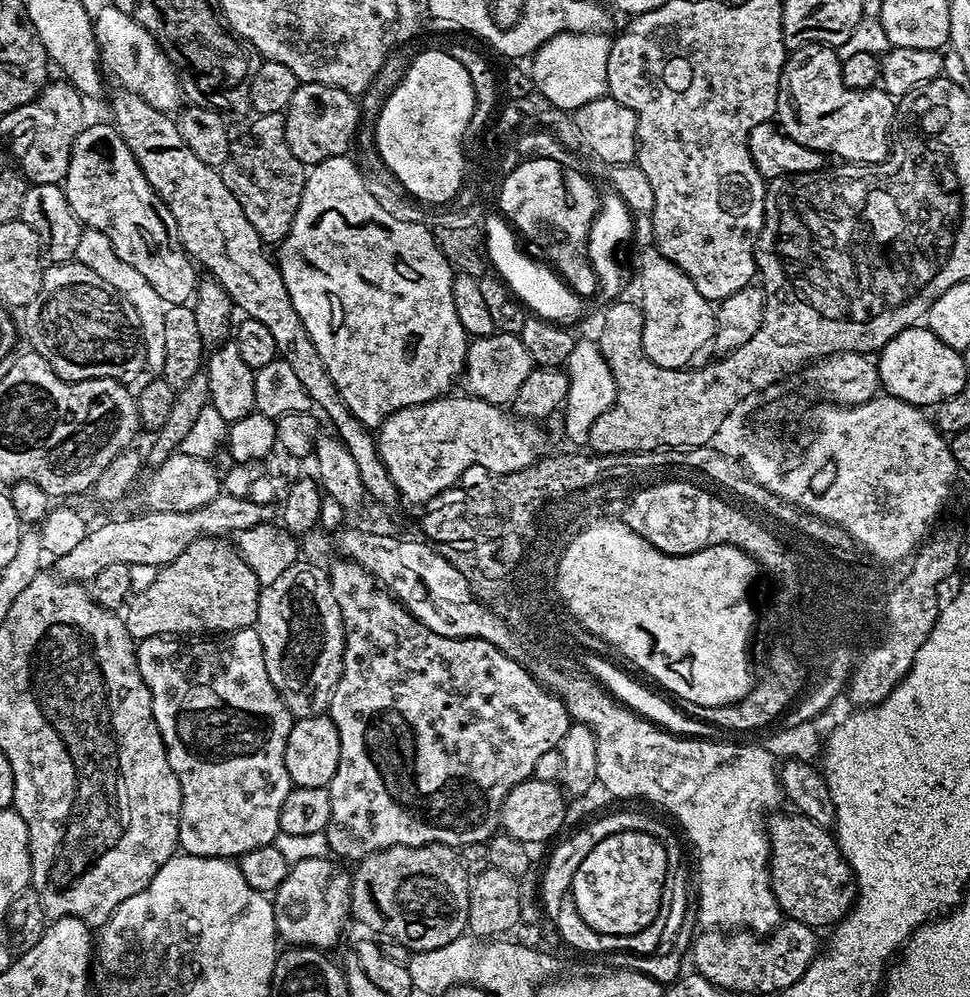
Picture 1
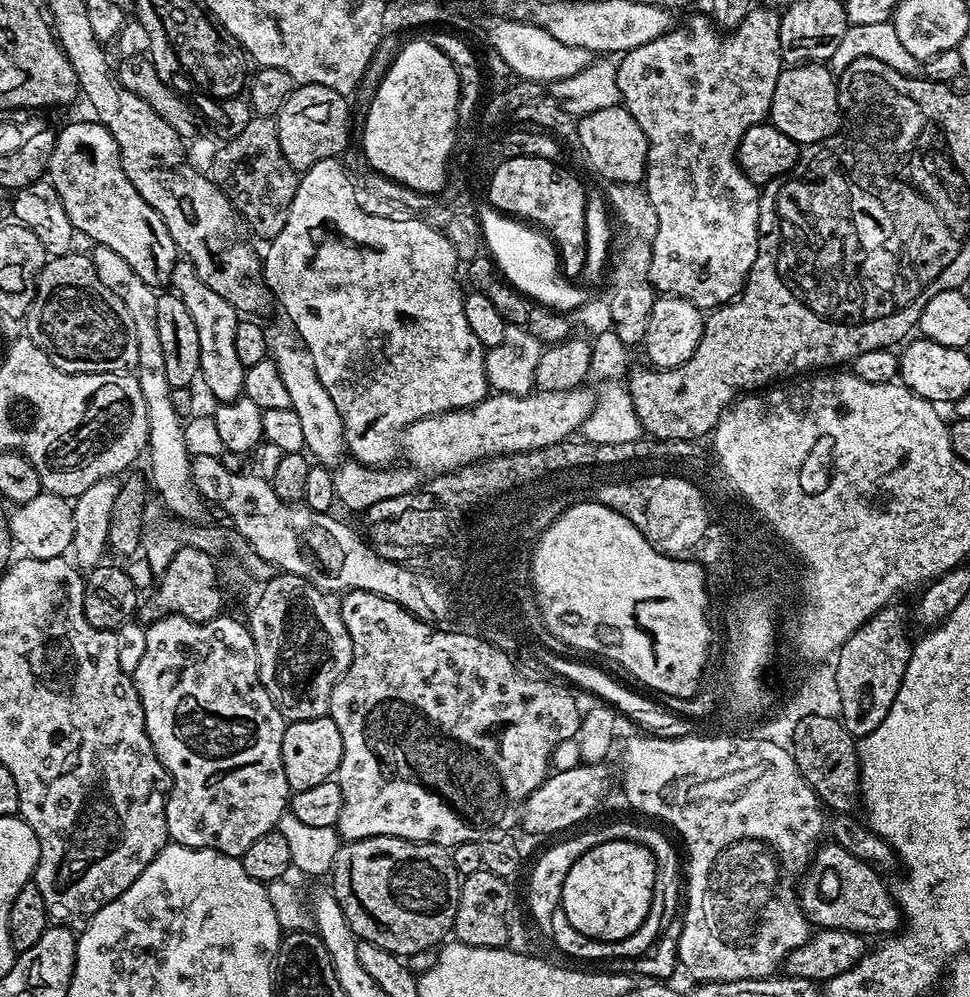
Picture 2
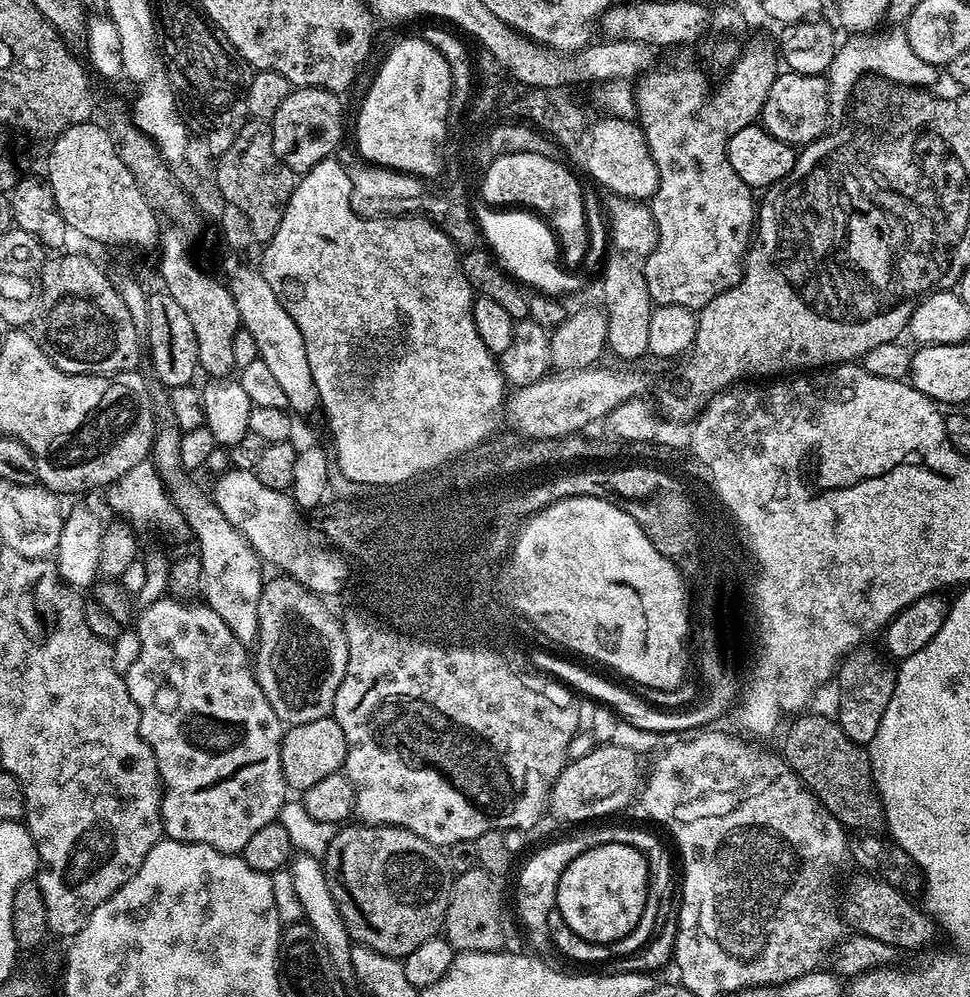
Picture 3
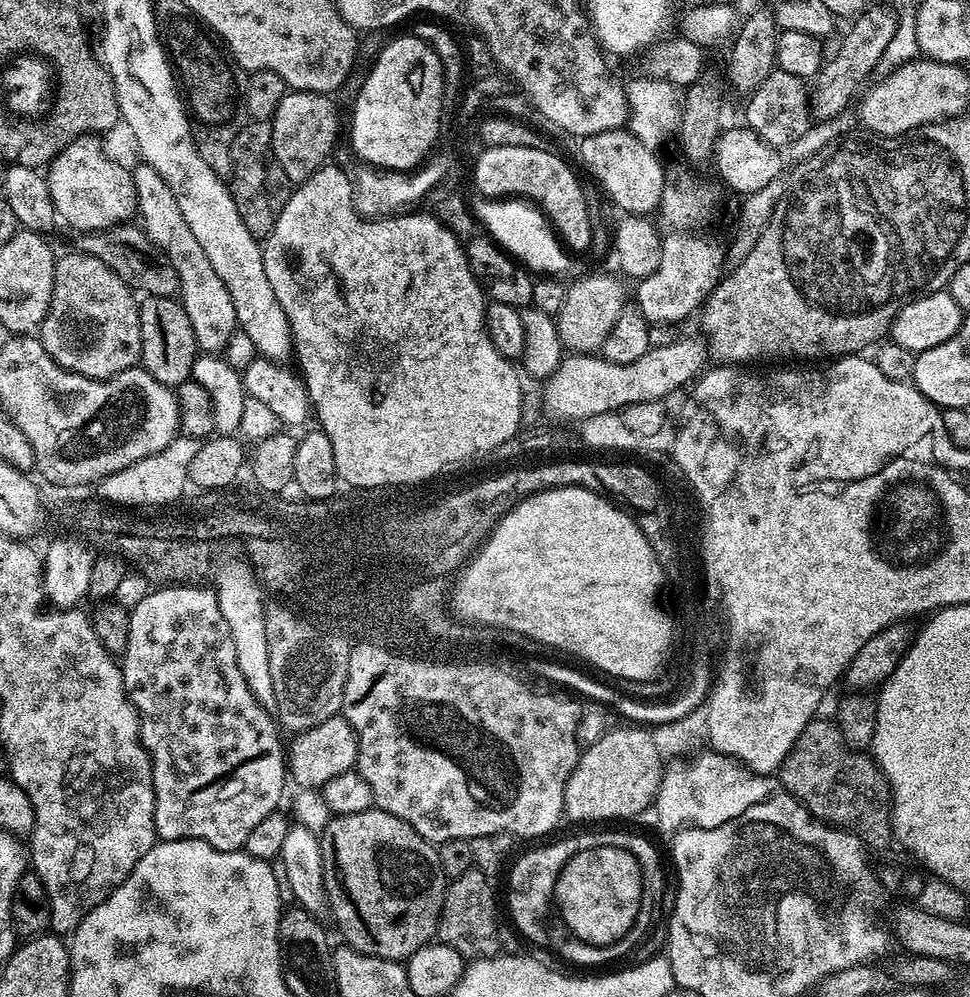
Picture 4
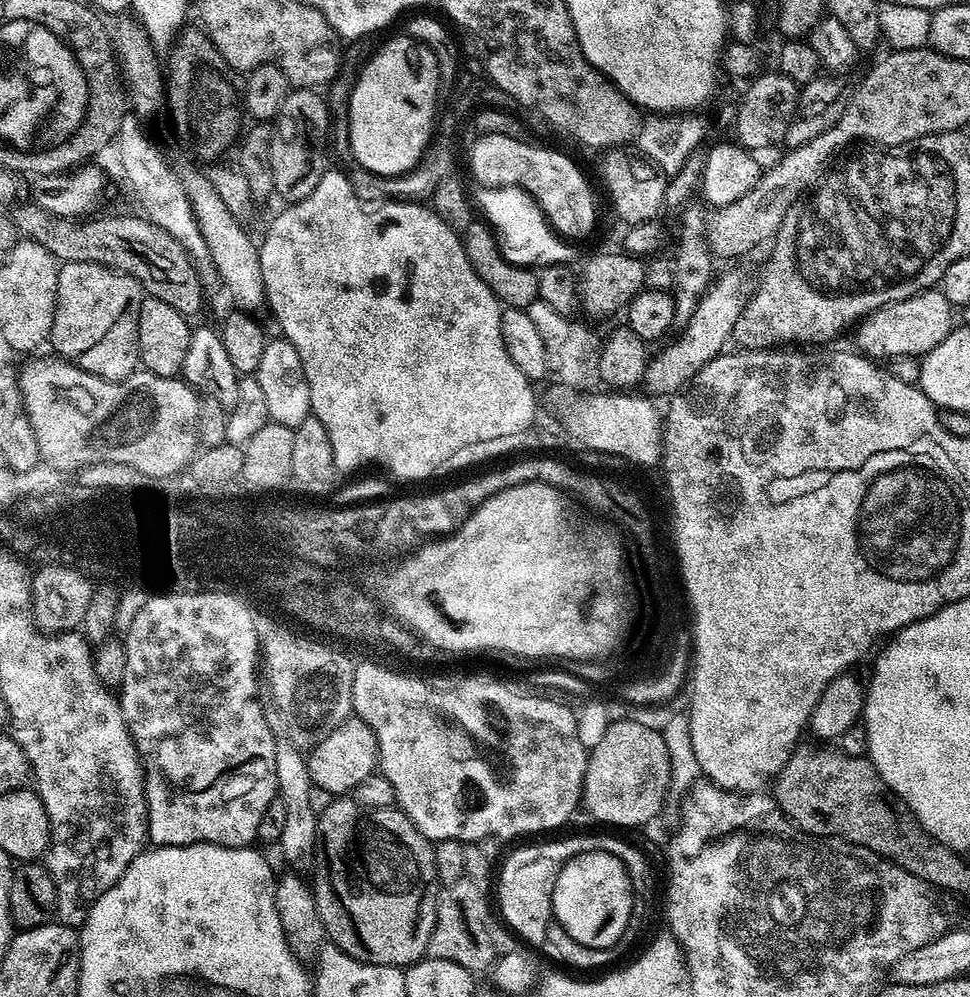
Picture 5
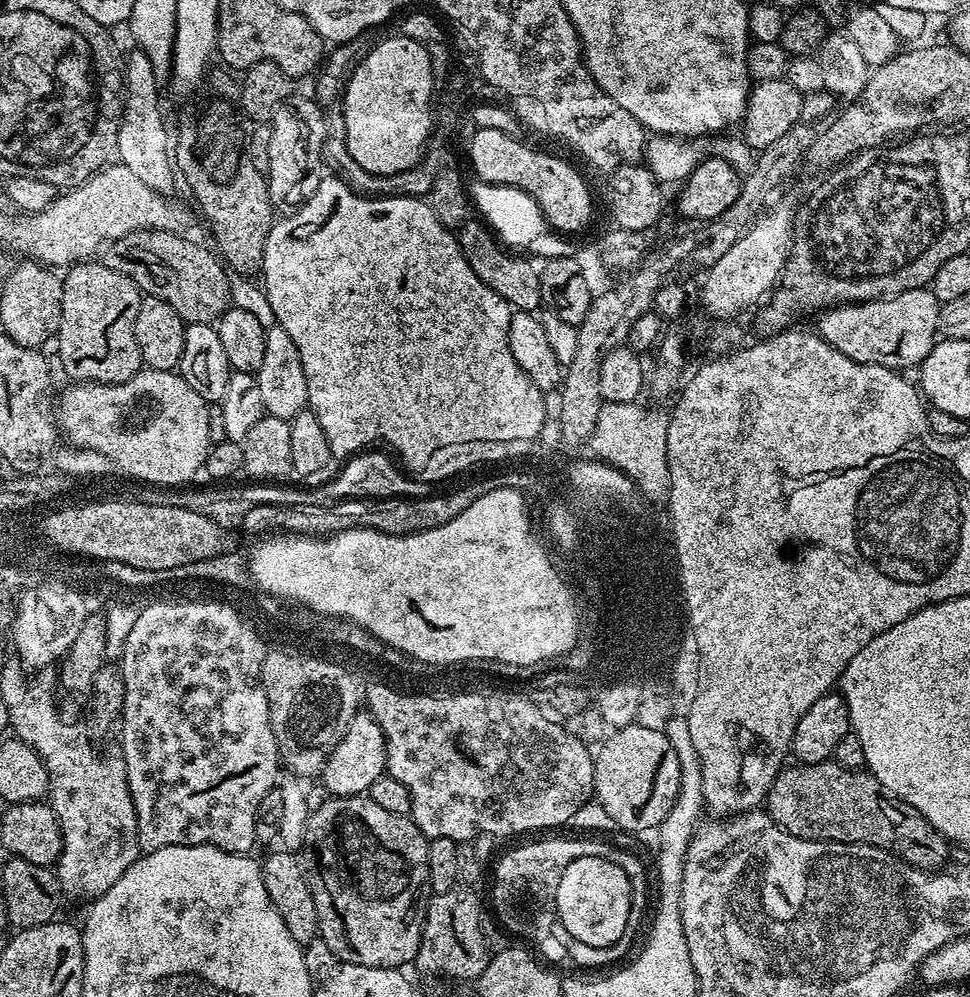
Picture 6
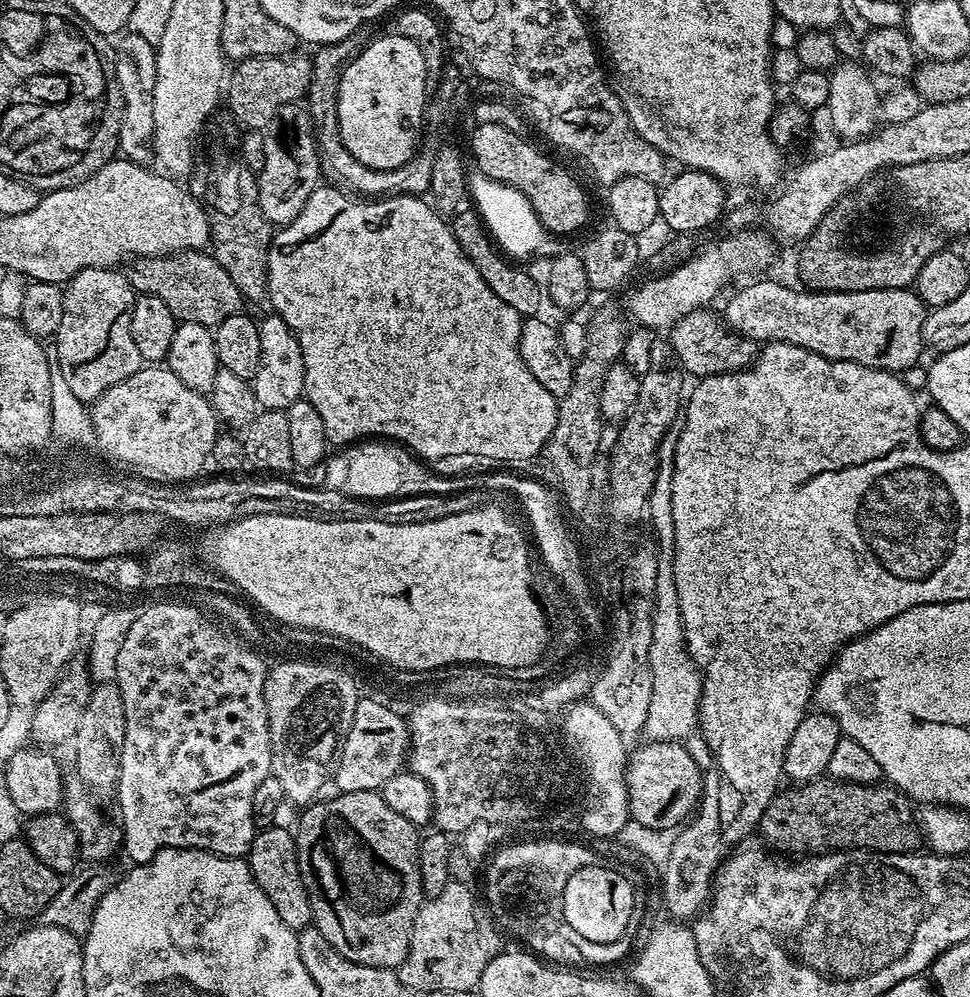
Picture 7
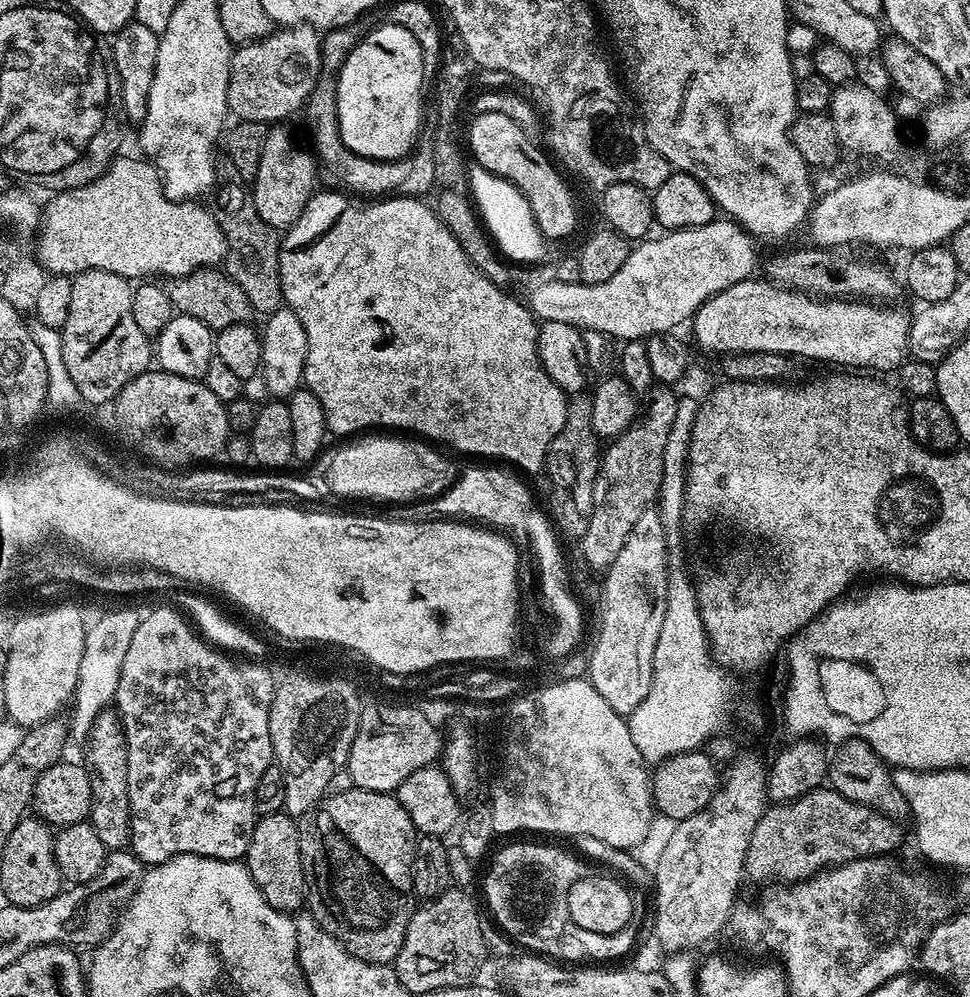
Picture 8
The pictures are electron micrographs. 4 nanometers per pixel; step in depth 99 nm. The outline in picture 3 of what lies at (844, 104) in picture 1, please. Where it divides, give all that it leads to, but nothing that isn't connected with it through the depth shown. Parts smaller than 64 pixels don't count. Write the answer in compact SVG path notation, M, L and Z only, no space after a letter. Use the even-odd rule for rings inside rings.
M784 70L770 86L770 94L766 94L766 102L759 119L762 127L774 134L774 138L793 146L803 146L825 135L829 127L828 112L830 113L828 82L823 75L811 76Z

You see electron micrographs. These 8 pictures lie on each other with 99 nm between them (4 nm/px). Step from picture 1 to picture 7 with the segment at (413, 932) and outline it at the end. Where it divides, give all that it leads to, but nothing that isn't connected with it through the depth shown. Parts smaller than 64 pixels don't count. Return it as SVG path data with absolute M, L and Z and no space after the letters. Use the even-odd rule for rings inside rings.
M342 792L332 802L313 802L303 809L300 829L295 829L300 873L310 898L312 924L346 958L362 966L399 969L410 950L414 918L426 899L418 870L421 833L402 814L390 810L375 792Z

